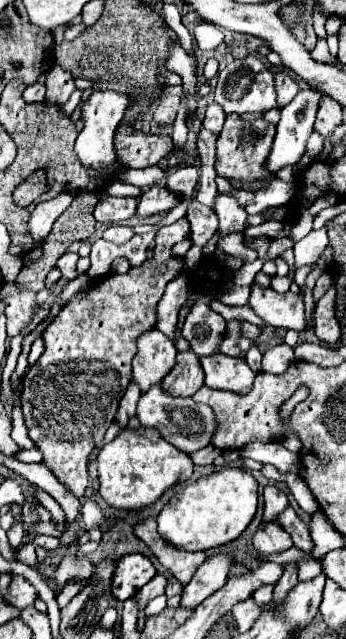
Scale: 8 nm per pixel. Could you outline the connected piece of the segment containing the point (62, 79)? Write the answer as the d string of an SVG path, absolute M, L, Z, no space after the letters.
M58 64L52 66L44 76L46 76L46 82L44 82L44 84L46 84L46 88L48 88L46 100L50 100L50 102L64 104L64 102L70 98L72 90L76 90L72 74L66 72L66 70L62 70Z

